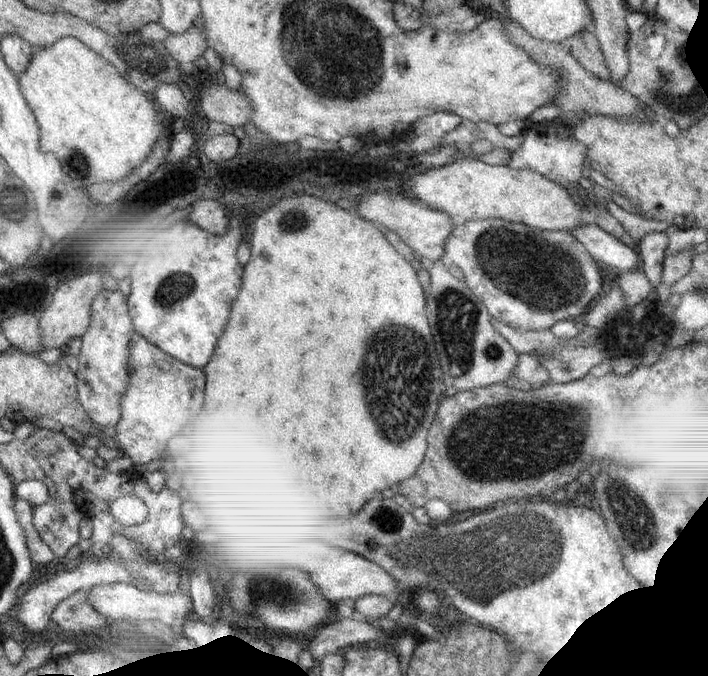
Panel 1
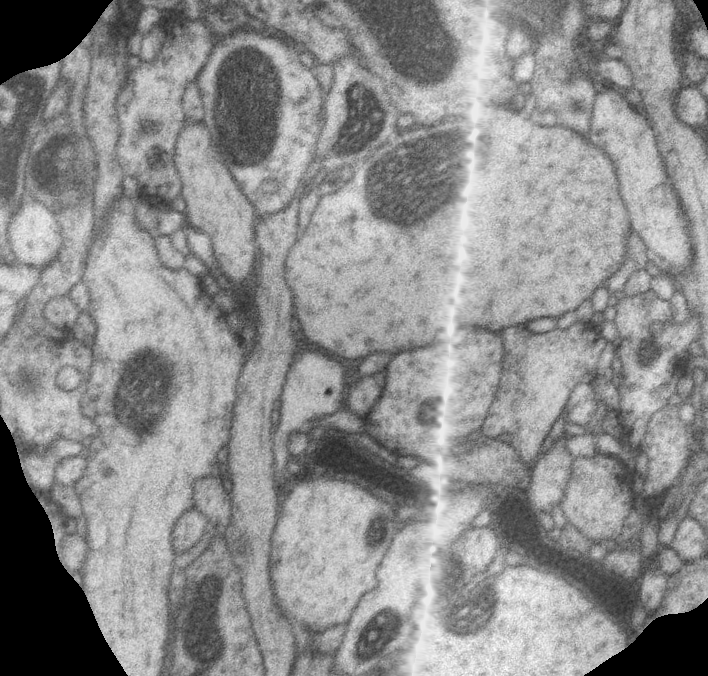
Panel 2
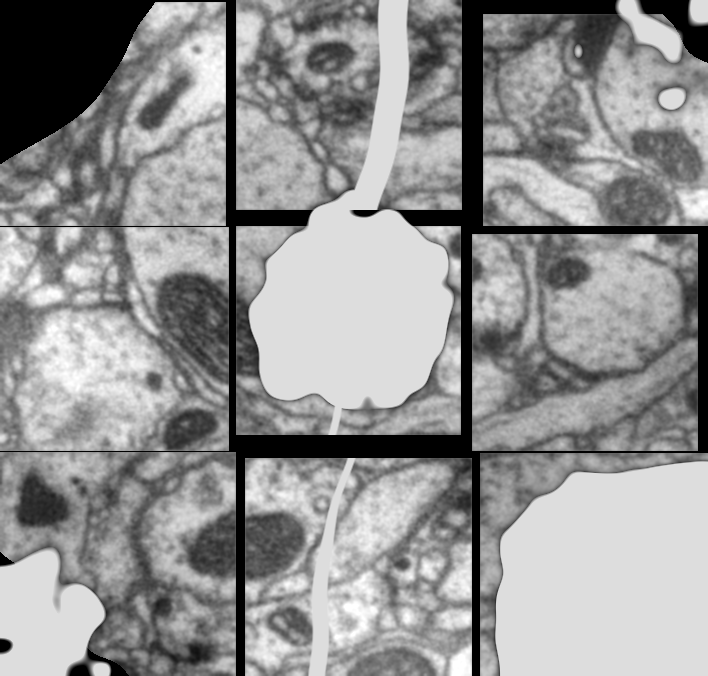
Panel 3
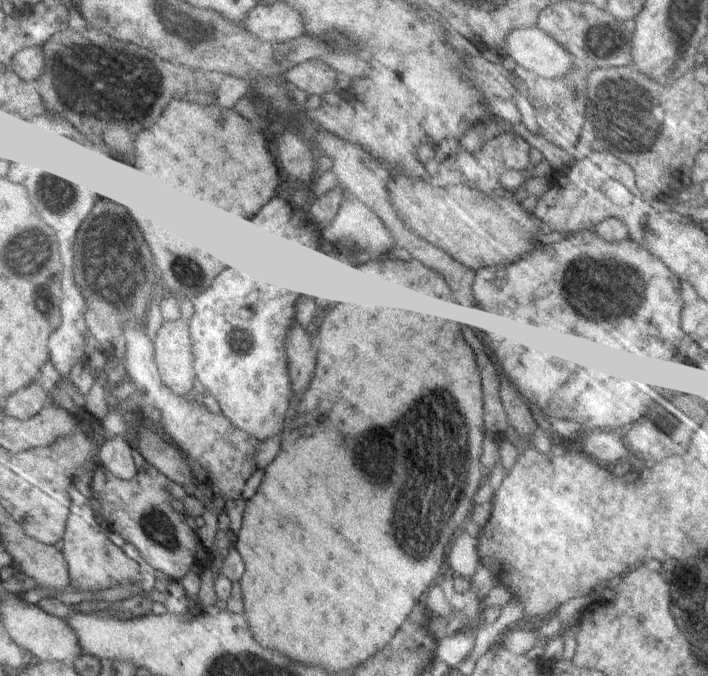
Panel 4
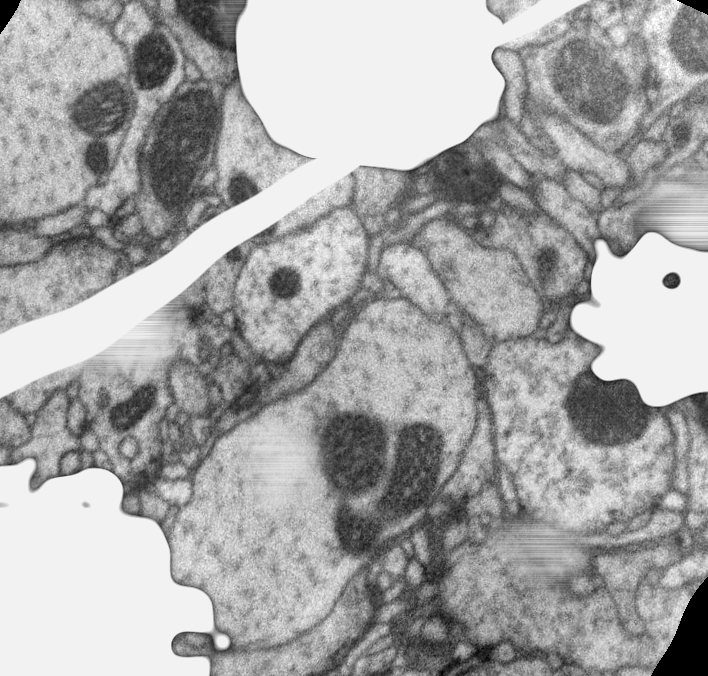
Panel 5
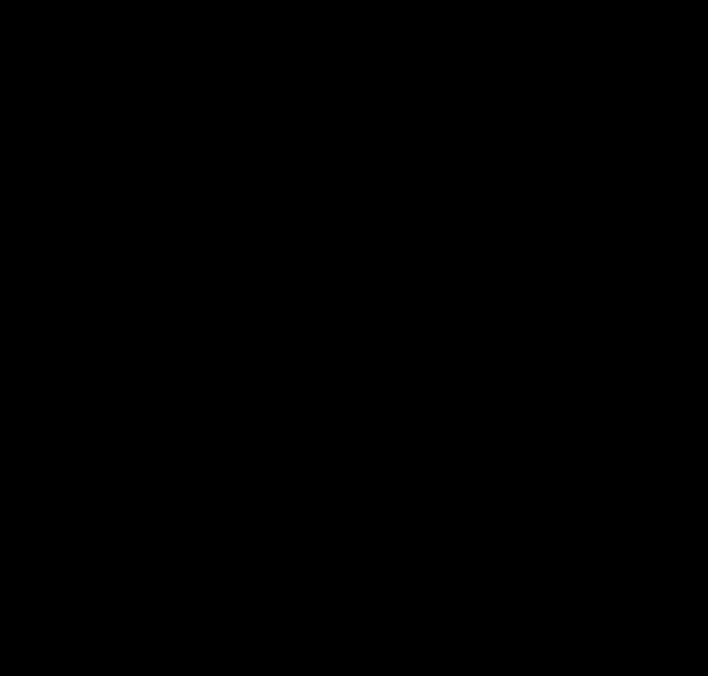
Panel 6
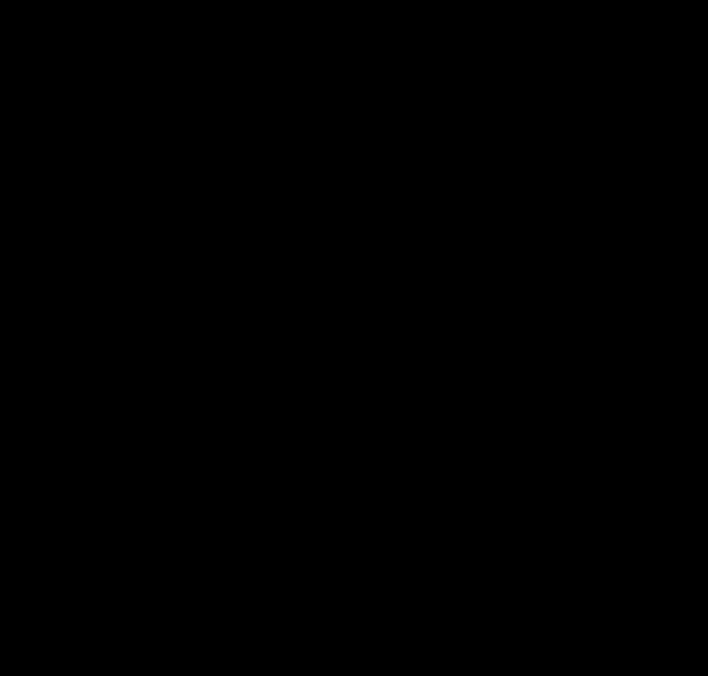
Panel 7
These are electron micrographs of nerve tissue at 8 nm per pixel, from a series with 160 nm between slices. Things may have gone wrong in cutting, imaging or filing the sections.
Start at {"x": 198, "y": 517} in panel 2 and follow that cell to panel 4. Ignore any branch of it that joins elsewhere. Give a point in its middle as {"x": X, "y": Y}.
{"x": 279, "y": 23}

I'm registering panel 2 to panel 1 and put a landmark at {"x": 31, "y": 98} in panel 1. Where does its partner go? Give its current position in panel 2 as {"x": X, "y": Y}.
{"x": 339, "y": 628}

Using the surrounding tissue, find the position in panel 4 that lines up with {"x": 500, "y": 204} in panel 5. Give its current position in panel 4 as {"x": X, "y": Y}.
{"x": 434, "y": 125}

